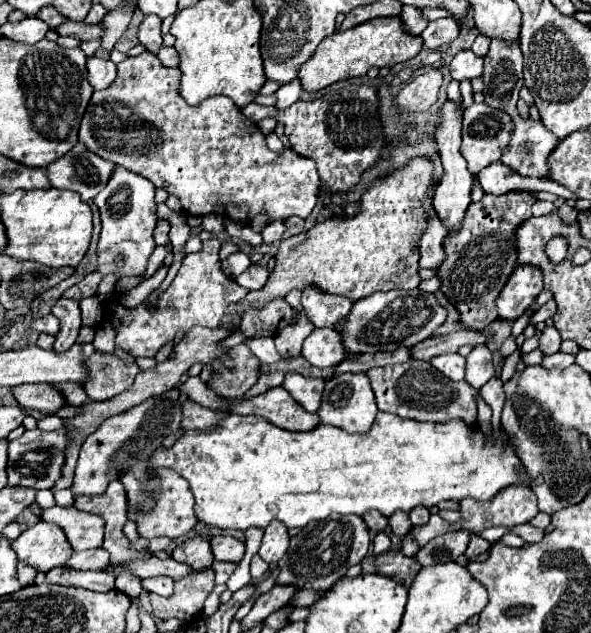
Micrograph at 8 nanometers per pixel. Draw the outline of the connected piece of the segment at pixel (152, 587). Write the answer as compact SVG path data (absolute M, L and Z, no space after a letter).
M150 577L150 579L144 579L142 583L148 591L158 595L172 595L172 589L174 589L174 579L170 577Z

